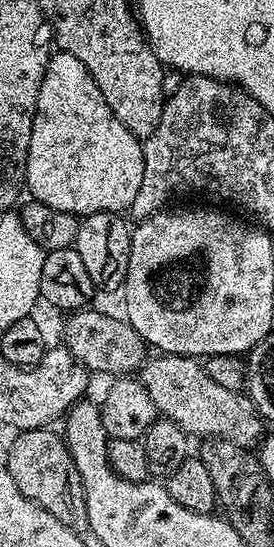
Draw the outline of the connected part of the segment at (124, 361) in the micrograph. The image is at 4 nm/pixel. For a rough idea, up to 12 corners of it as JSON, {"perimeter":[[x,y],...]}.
{"perimeter":[[67,317],[63,346],[89,372],[129,376],[147,343],[128,321]]}

